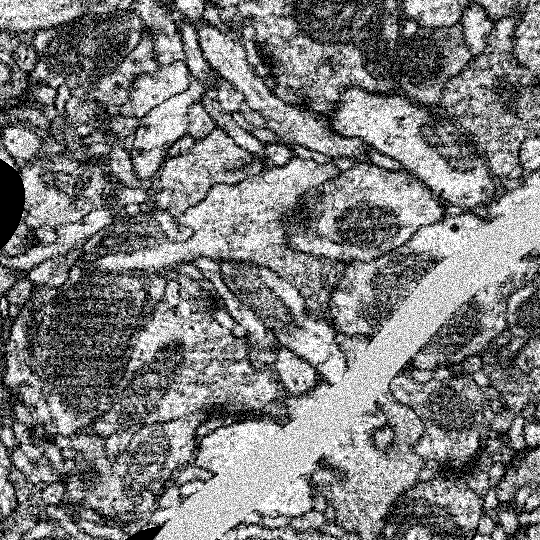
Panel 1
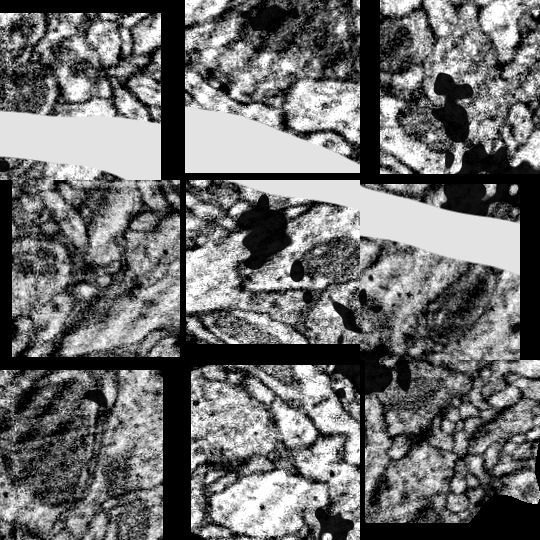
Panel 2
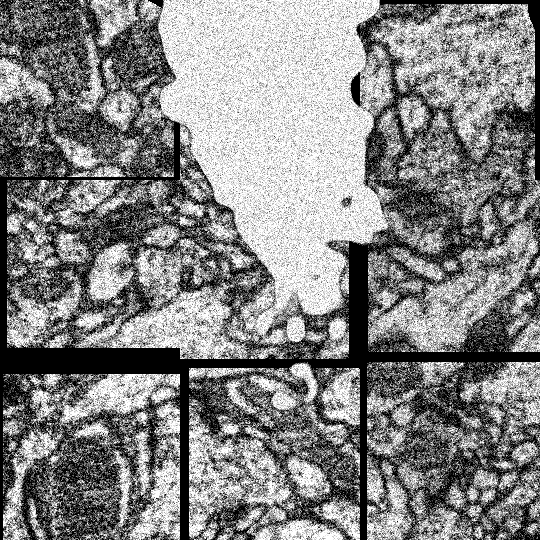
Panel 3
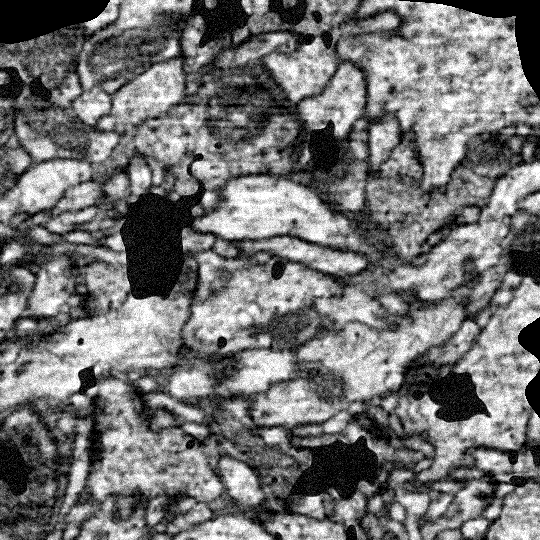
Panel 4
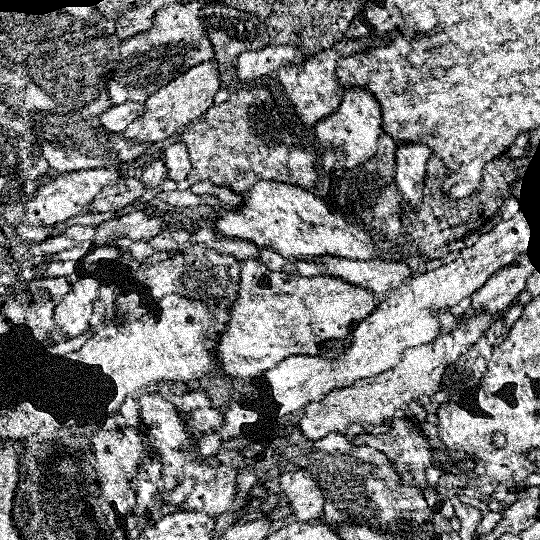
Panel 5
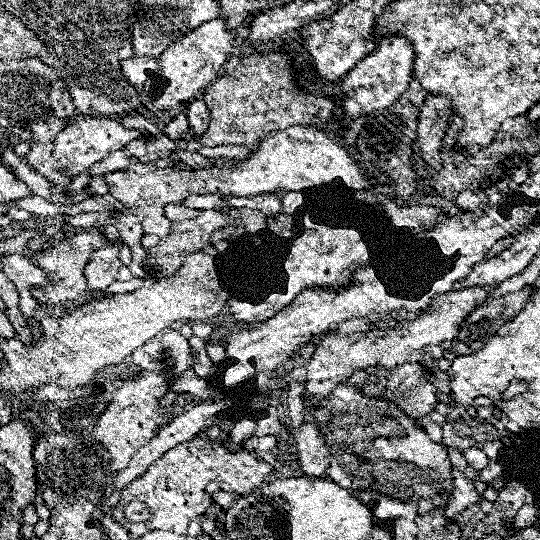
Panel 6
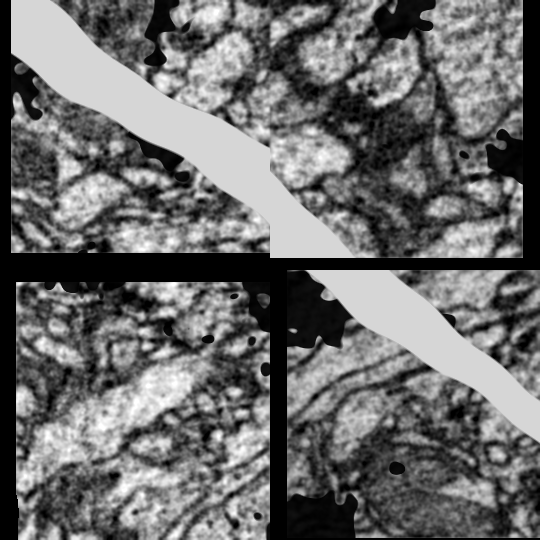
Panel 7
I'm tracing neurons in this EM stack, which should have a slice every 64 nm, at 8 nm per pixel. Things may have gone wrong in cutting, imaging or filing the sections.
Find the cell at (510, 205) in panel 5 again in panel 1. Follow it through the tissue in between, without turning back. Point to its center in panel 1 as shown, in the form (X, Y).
(534, 152)

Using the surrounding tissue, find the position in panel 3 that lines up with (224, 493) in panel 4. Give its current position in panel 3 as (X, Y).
(294, 495)

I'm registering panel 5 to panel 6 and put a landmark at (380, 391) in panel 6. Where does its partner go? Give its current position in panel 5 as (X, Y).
(369, 440)

